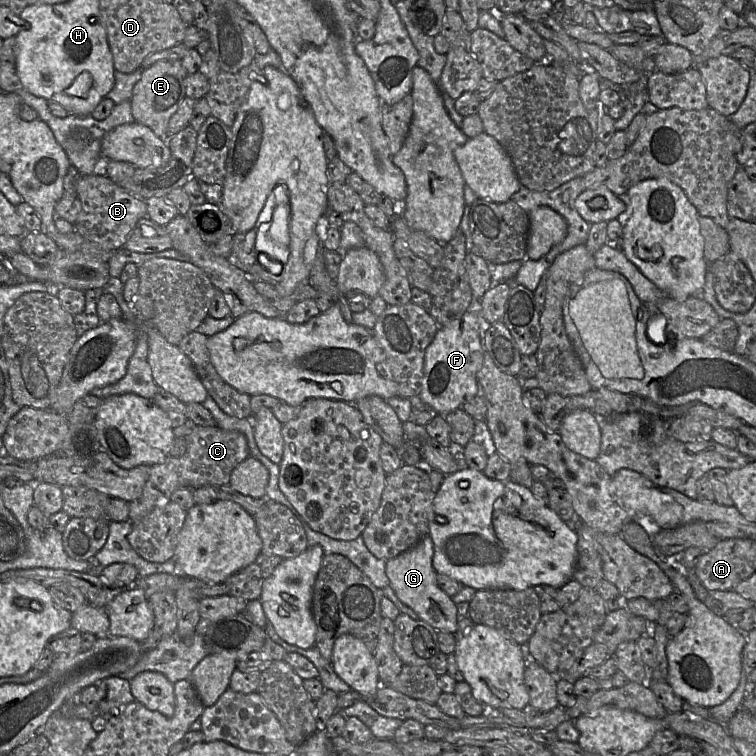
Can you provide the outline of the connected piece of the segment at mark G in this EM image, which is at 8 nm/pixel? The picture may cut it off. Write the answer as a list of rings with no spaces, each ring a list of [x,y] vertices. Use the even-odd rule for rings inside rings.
[[[425,536],[411,549],[386,561],[387,577],[397,597],[416,612],[422,621],[426,622],[437,631],[456,634],[458,631],[457,622],[459,620],[457,604],[454,603],[452,597],[447,595],[437,584],[438,573],[433,567],[433,555],[433,541],[429,536]]]

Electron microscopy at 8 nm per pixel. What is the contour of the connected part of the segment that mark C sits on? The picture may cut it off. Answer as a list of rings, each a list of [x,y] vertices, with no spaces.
[[[195,426],[184,439],[187,448],[182,456],[170,456],[164,463],[150,466],[142,496],[129,502],[131,524],[139,522],[155,507],[171,501],[170,496],[177,489],[229,485],[233,470],[250,456],[247,438],[239,431],[228,431],[218,426]]]

